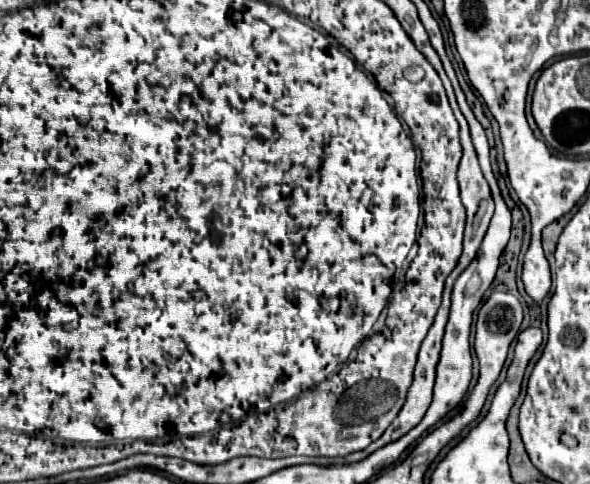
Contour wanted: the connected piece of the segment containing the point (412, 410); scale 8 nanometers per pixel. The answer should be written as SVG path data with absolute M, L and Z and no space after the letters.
M453 268L453 272L447 276L447 280L445 280L445 290L443 290L443 302L441 302L441 308L437 310L437 314L435 314L435 320L433 320L433 324L431 324L431 328L429 328L429 332L427 332L427 336L425 336L425 340L423 340L423 344L421 344L421 350L419 350L419 358L417 358L417 366L415 366L415 374L413 374L413 384L409 386L409 392L407 392L407 400L405 400L405 404L403 404L403 408L401 408L401 412L397 414L397 418L391 422L391 426L387 428L387 432L377 440L377 442L373 442L369 448L373 448L373 452L377 450L377 448L381 448L381 446L385 446L385 444L389 444L389 442L395 442L397 438L401 438L401 436L405 436L411 428L415 428L415 424L425 416L425 412L427 412L427 408L429 408L429 404L431 404L431 392L433 392L433 382L435 382L435 366L437 366L437 362L439 362L439 352L441 352L441 338L443 338L443 328L445 328L445 324L447 324L447 316L449 316L449 306L451 306L451 300L449 300L449 296L451 296L451 288L453 288L453 282L455 282L455 278L459 276L461 272L457 270L457 268Z

